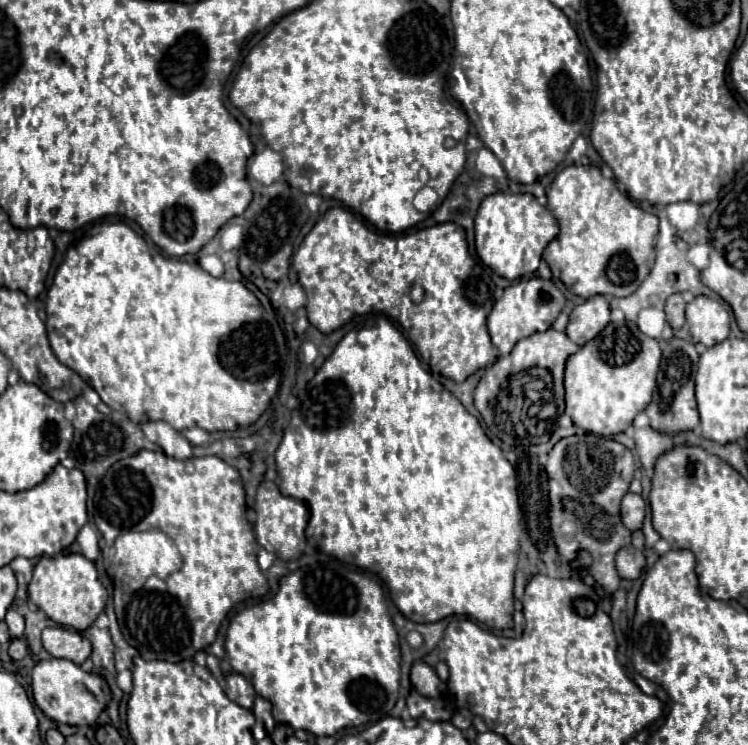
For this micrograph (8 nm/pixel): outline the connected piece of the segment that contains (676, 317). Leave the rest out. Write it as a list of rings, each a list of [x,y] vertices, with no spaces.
[[[680,293],[672,295],[668,301],[666,301],[666,319],[670,323],[670,327],[674,331],[678,331],[682,325],[684,325],[684,307],[686,307],[686,301]]]

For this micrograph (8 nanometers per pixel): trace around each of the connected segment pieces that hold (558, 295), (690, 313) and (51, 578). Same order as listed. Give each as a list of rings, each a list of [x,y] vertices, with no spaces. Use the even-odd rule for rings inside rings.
[[[528,277],[512,283],[510,287],[504,289],[504,295],[494,303],[492,313],[488,315],[488,331],[492,337],[492,343],[502,355],[508,355],[516,341],[530,337],[538,331],[550,329],[550,325],[556,321],[564,307],[566,299],[562,291],[552,283],[542,277]]]
[[[700,295],[686,307],[686,325],[690,329],[692,343],[712,347],[728,337],[730,315],[718,301]]]
[[[68,553],[56,557],[42,557],[36,563],[32,581],[28,583],[28,597],[54,623],[72,627],[76,631],[84,631],[104,611],[109,594],[99,580],[99,574],[96,573],[92,561],[86,559],[84,555]]]

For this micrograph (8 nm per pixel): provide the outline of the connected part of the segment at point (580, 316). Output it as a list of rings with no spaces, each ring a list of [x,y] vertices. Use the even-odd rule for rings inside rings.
[[[602,295],[590,297],[588,301],[574,307],[566,335],[576,343],[584,345],[594,339],[610,323],[610,305]]]

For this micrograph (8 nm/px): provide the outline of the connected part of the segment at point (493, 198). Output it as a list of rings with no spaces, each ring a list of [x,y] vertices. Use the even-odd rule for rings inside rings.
[[[494,193],[488,195],[474,219],[476,229],[476,255],[496,275],[510,281],[524,275],[532,275],[538,269],[544,247],[558,235],[558,223],[546,207],[542,207],[534,195],[528,193]]]

